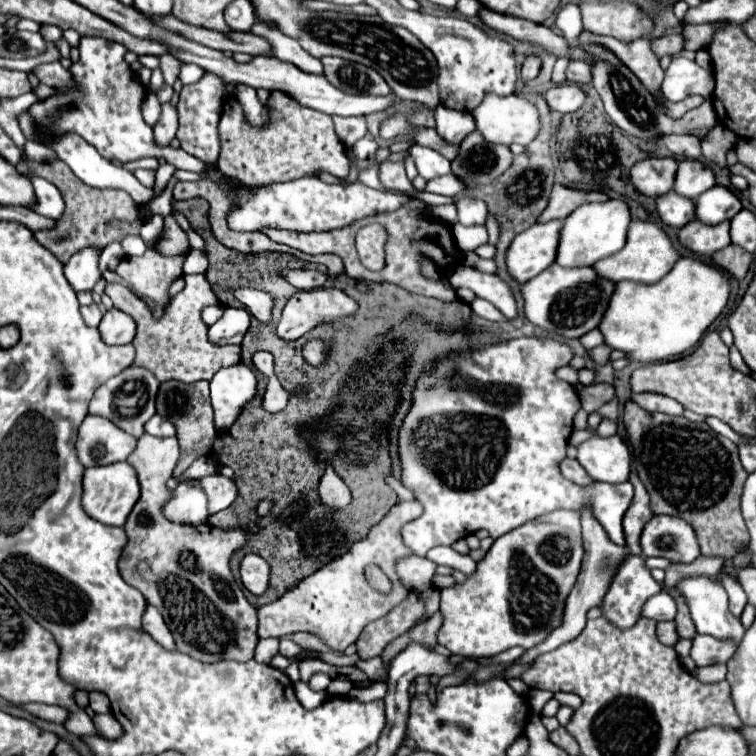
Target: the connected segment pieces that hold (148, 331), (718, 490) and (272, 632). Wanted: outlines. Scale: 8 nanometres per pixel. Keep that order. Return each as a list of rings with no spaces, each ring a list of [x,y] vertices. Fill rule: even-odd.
[[[204,274],[185,275],[184,280],[184,290],[166,304],[166,314],[160,320],[156,320],[148,312],[146,304],[124,286],[108,283],[104,288],[104,294],[110,296],[114,308],[130,314],[138,326],[136,340],[132,342],[132,346],[136,348],[134,366],[146,366],[148,370],[154,370],[154,376],[160,382],[180,380],[192,384],[198,380],[212,380],[212,376],[220,368],[232,366],[240,360],[240,346],[212,346],[208,342],[208,328],[200,318],[200,310],[204,306],[218,304],[218,298],[214,296],[212,286],[204,278]]]
[[[632,400],[624,406],[624,426],[632,446],[632,464],[650,494],[650,504],[654,514],[670,514],[684,518],[698,536],[702,556],[720,556],[730,560],[738,548],[742,548],[750,536],[746,534],[746,524],[740,514],[740,496],[748,472],[742,468],[738,458],[738,446],[728,438],[716,434],[710,426],[690,422],[686,418],[676,418],[658,412],[646,412]]]
[[[398,502],[388,516],[370,530],[370,534],[356,542],[344,556],[332,560],[330,564],[322,566],[302,582],[298,582],[294,588],[290,588],[280,600],[266,604],[258,608],[258,636],[260,638],[282,638],[286,634],[294,632],[312,632],[322,638],[324,644],[328,644],[332,650],[344,652],[350,644],[356,642],[360,632],[366,628],[366,624],[386,616],[398,602],[410,594],[410,590],[400,584],[396,574],[396,560],[412,556],[412,550],[408,550],[402,542],[402,526],[422,514],[420,502]],[[366,566],[378,566],[392,582],[392,590],[388,594],[376,592],[364,576]]]

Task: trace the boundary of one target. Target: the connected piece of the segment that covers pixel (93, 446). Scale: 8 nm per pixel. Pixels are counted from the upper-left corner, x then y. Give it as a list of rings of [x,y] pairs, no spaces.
[[[90,414],[78,430],[78,458],[90,466],[108,466],[126,460],[136,446],[136,438],[130,438],[124,430],[118,430],[108,418]]]

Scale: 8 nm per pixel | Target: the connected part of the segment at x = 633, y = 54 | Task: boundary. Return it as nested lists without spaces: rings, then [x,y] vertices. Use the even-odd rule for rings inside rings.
[[[584,30],[580,34],[580,42],[594,42],[610,48],[622,62],[626,62],[626,66],[642,80],[642,84],[650,92],[656,92],[660,88],[664,70],[660,68],[654,52],[650,50],[650,40],[640,38],[628,44],[628,42],[618,42],[616,38],[610,38],[610,36],[598,36]]]

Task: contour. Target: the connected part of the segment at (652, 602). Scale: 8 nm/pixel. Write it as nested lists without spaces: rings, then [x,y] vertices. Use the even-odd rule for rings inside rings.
[[[660,592],[654,598],[646,600],[646,606],[642,606],[642,616],[650,620],[674,620],[676,616],[676,602],[670,598],[668,592]]]

